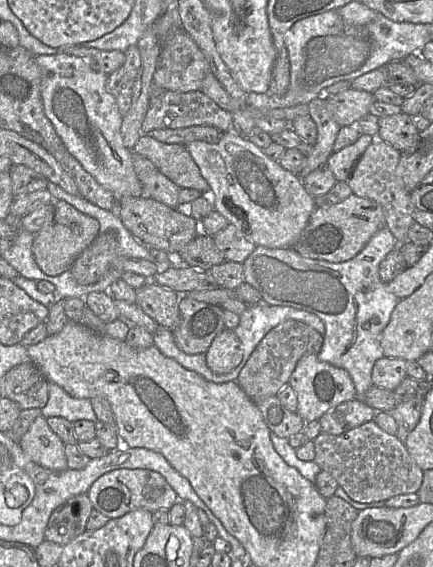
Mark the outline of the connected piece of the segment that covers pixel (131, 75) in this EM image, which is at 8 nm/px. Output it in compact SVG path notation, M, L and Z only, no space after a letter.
M137 45L128 47L124 55L124 64L109 75L107 81L107 90L115 97L122 117L131 107L133 87L141 66L141 54Z

